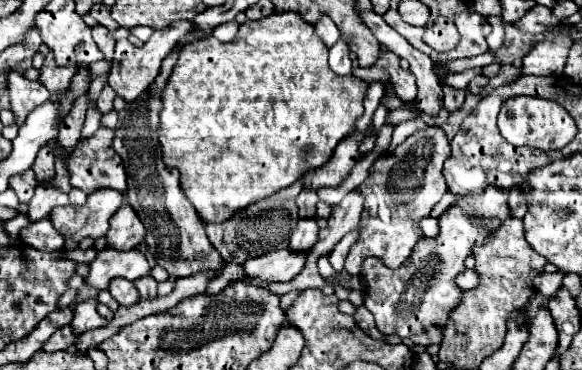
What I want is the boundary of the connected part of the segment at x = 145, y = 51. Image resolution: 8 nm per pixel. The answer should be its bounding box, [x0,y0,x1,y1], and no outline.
[108,20,194,104]

